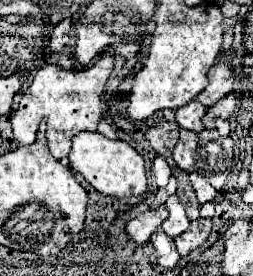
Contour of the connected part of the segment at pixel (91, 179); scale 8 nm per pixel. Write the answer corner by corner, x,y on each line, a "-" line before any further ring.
82,131
72,141
72,149
68,153
70,167
82,175
86,175
86,181
100,193
110,197
130,197
140,195
148,189
146,185
146,171
144,171
144,159
142,155
132,149
126,141
120,139
108,139
100,133
88,133

